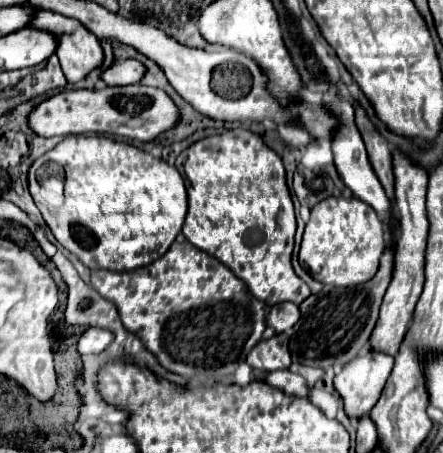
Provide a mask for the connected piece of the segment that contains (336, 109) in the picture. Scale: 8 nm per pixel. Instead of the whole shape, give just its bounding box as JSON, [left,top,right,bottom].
[324,91,400,247]

